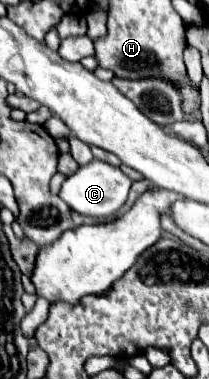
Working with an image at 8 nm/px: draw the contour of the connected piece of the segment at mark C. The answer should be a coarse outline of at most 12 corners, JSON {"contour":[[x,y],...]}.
{"contour":[[100,160],[80,166],[60,188],[78,214],[116,214],[132,180]]}

